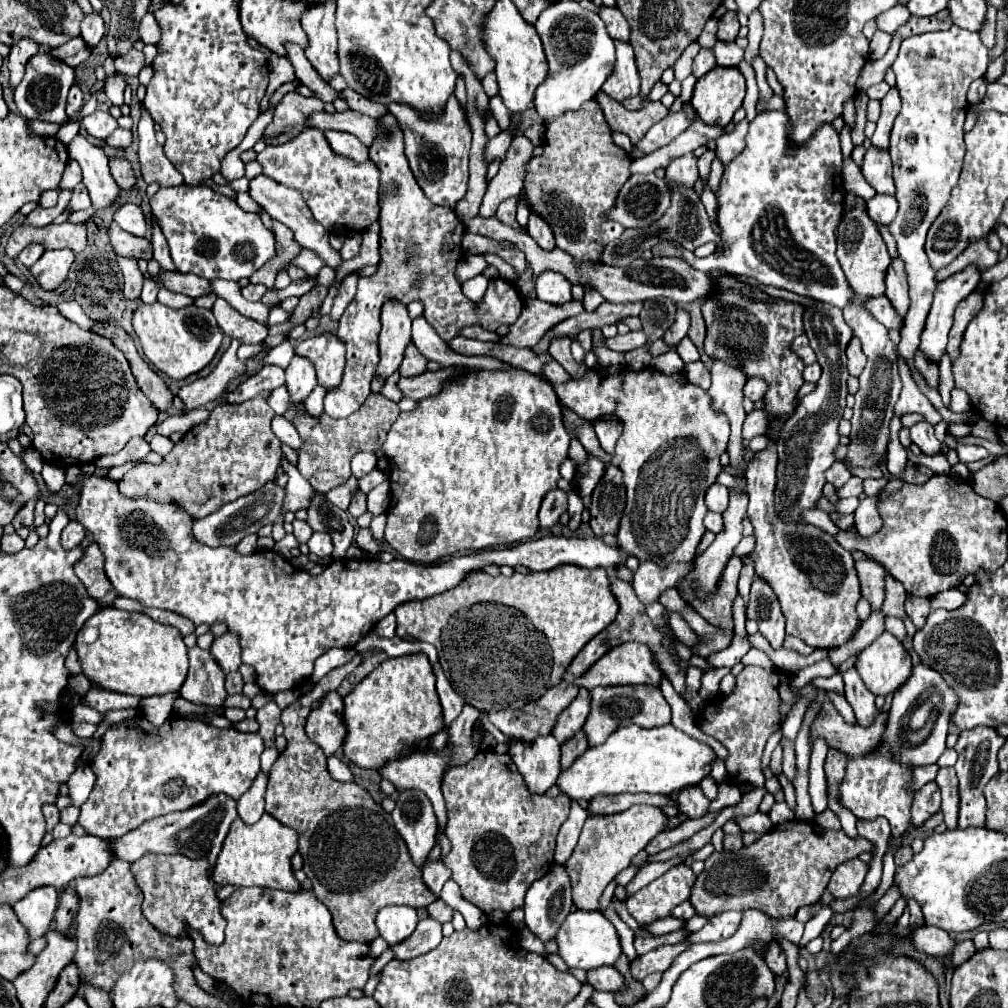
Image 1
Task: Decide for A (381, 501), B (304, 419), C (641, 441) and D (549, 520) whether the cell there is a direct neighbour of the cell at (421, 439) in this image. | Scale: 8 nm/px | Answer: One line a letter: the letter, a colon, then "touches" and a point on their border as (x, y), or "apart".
A: touches (390, 496)
B: touches (387, 432)
C: touches (557, 395)
D: touches (541, 503)

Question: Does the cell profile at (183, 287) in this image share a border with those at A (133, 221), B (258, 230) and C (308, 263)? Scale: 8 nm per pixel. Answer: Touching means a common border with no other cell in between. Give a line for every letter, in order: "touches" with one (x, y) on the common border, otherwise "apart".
A: apart
B: touches (192, 273)
C: apart

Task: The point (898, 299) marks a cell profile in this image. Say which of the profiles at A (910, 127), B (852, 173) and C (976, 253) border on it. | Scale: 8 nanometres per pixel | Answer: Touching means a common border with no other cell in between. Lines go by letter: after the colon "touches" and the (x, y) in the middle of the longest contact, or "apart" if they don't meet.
A: touches (908, 287)
B: apart
C: apart

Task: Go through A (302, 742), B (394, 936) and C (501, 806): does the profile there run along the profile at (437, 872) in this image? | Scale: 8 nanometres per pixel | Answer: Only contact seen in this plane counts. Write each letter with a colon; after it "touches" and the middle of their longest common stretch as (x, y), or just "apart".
A: touches (427, 885)
B: apart
C: touches (446, 867)

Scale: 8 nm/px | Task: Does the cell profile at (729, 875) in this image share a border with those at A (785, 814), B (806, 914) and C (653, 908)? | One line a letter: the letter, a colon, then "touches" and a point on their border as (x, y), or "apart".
A: touches (784, 822)
B: touches (805, 905)
C: touches (691, 887)

